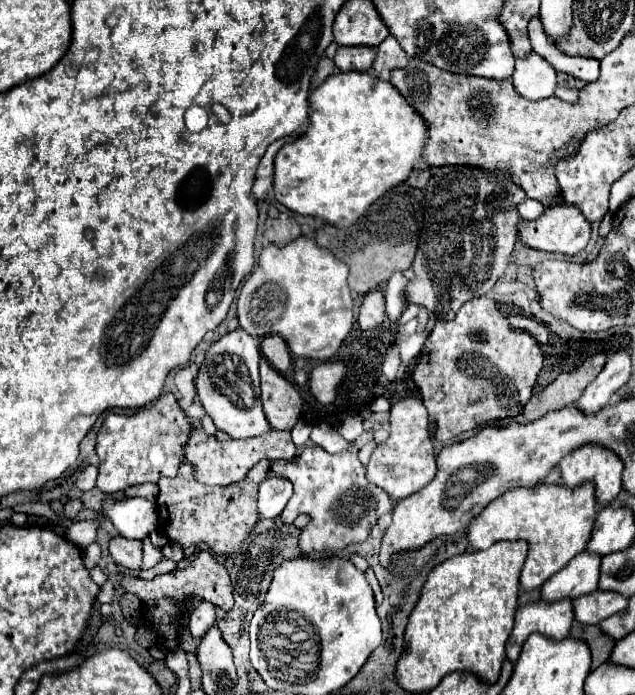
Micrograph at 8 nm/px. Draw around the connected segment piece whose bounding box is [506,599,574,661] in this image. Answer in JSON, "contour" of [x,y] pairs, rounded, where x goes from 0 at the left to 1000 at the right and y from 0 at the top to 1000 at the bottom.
{"contour":[[[850,862],[816,873],[813,896],[797,925],[797,945],[803,951],[813,951],[825,922],[838,911],[854,911],[876,922],[894,917],[901,896],[904,896],[904,879],[898,862],[882,862],[876,868],[863,868]]]}

